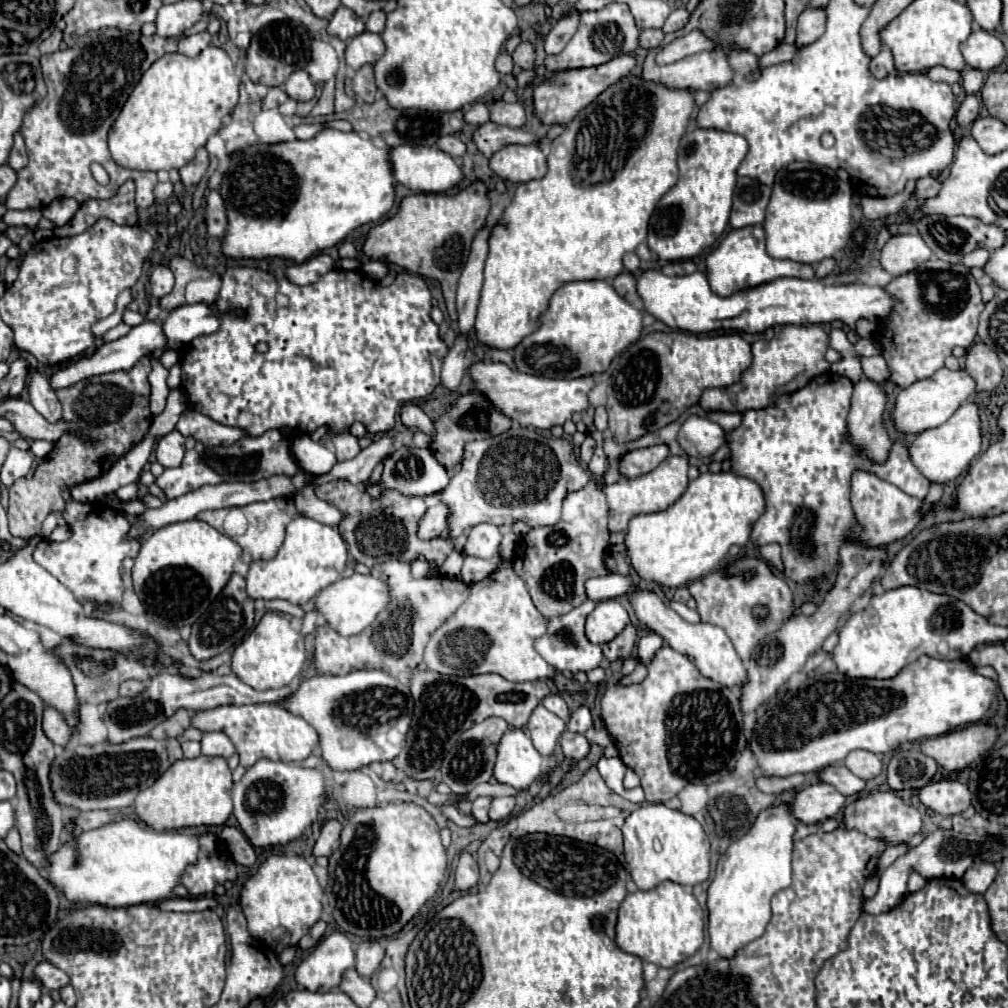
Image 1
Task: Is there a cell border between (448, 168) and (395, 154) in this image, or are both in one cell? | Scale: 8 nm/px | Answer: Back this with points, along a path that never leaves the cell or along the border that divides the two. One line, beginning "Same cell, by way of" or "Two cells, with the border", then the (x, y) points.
Same cell, by way of (446, 164)

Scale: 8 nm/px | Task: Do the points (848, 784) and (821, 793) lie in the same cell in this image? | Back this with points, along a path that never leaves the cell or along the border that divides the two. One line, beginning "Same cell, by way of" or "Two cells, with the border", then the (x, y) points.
Two cells, with the border (816, 781), (831, 785), (849, 800)

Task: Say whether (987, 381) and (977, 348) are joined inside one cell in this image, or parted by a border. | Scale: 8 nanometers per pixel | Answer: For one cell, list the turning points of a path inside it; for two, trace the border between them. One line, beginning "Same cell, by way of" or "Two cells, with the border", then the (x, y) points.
Same cell, by way of (984, 383)

